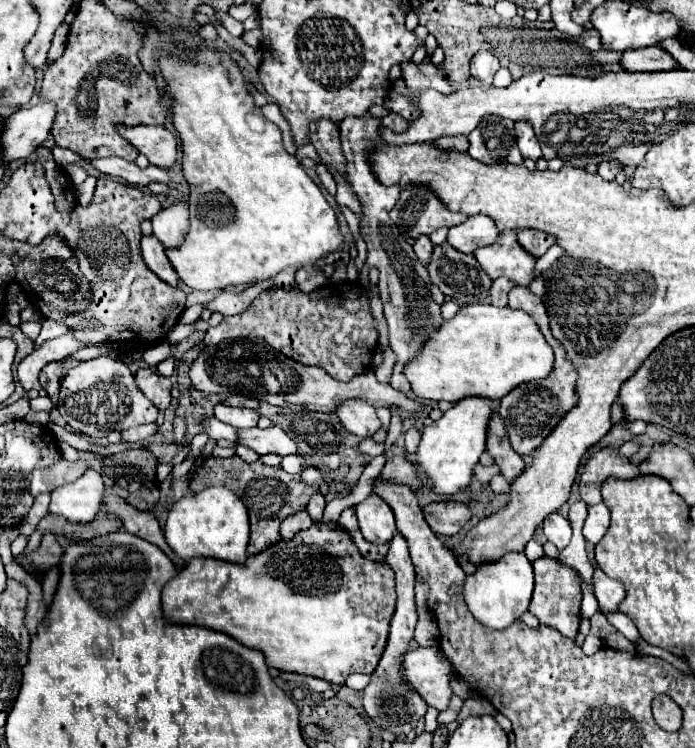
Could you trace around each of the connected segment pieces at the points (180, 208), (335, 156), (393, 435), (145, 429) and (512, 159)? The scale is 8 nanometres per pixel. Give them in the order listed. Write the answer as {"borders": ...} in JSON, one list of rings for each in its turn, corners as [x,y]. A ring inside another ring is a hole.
{"borders":[[[[178,203],[162,209],[152,219],[152,235],[164,245],[164,249],[174,249],[184,241],[188,231],[188,203]]],[[[316,121],[310,125],[310,141],[316,147],[320,159],[330,169],[336,169],[344,179],[346,177],[346,161],[342,155],[342,145],[338,139],[338,129],[332,121]]],[[[392,406],[391,411],[391,422],[387,432],[387,438],[384,442],[385,451],[389,450],[397,439],[402,435],[402,421],[398,416],[398,408]]],[[[148,423],[148,425],[138,425],[138,427],[132,427],[132,429],[126,429],[122,433],[122,442],[137,442],[146,437],[152,437],[160,431],[158,423]]],[[[486,117],[480,125],[468,135],[470,149],[468,155],[484,165],[522,165],[524,159],[516,147],[514,123],[510,119]]]]}

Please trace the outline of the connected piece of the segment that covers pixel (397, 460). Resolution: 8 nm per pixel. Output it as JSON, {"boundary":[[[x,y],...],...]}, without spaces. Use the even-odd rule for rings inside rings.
{"boundary":[[[402,455],[388,457],[378,479],[384,481],[384,483],[404,483],[404,485],[410,485],[410,487],[418,485],[416,471],[414,471],[412,463],[406,461]]]}

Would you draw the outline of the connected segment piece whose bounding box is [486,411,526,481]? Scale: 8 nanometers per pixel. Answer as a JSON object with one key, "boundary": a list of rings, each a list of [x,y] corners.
{"boundary":[[[494,411],[490,421],[488,421],[488,439],[486,439],[486,453],[490,453],[496,461],[496,465],[500,467],[502,475],[508,481],[514,481],[514,477],[518,477],[518,473],[524,471],[524,461],[522,457],[512,449],[510,439],[508,439],[508,431],[504,425],[504,419]]]}

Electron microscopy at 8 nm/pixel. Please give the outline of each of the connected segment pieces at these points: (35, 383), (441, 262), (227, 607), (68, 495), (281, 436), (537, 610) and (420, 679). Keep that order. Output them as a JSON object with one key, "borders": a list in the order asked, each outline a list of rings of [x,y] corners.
{"borders":[[[[44,341],[40,347],[36,347],[20,365],[18,365],[18,379],[26,393],[24,399],[28,399],[28,392],[32,389],[40,391],[42,389],[39,383],[40,369],[48,363],[48,361],[56,361],[56,359],[64,359],[64,355],[72,355],[80,351],[80,345],[52,345],[52,341]]],[[[436,245],[428,263],[430,279],[458,303],[484,303],[492,279],[480,269],[472,253],[458,253],[452,245]]],[[[312,523],[294,539],[280,539],[244,563],[194,557],[162,589],[168,623],[188,623],[230,635],[244,647],[262,651],[268,667],[320,677],[342,685],[350,673],[372,673],[382,657],[388,623],[394,613],[394,571],[386,563],[364,559],[352,537],[338,523]]],[[[86,469],[80,479],[52,491],[50,513],[70,523],[90,523],[102,503],[102,491],[102,475],[94,469]]],[[[272,425],[268,429],[258,429],[258,427],[238,429],[238,437],[240,437],[240,445],[254,449],[258,455],[266,455],[266,453],[276,453],[280,457],[298,455],[304,467],[312,465],[312,459],[308,455],[298,453],[296,443],[278,425]]],[[[540,557],[540,559],[532,561],[532,567],[534,567],[534,575],[536,575],[536,585],[534,585],[534,595],[530,601],[530,613],[538,617],[540,625],[558,629],[564,637],[574,639],[578,633],[580,601],[582,601],[578,571],[552,557]]],[[[418,647],[416,651],[406,653],[402,659],[402,675],[428,705],[438,711],[448,707],[454,669],[440,647]]]]}

